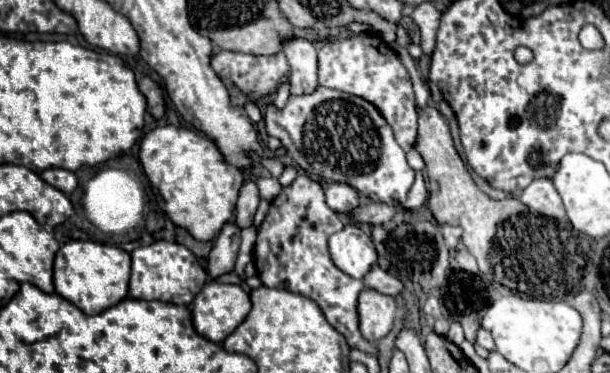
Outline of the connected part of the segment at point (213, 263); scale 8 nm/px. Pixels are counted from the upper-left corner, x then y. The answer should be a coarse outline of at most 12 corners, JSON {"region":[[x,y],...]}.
{"region":[[226,223],[214,239],[208,275],[232,271],[240,227]]}

